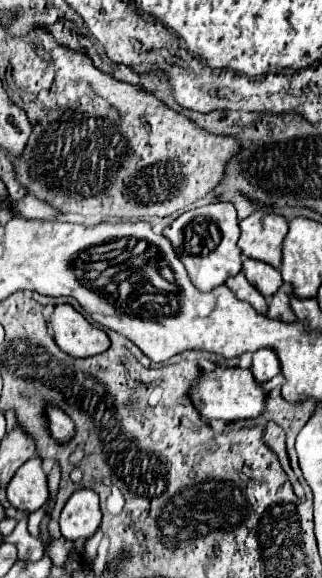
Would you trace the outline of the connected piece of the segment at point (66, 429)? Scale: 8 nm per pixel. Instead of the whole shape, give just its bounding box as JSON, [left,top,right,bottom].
[46,408,74,442]

